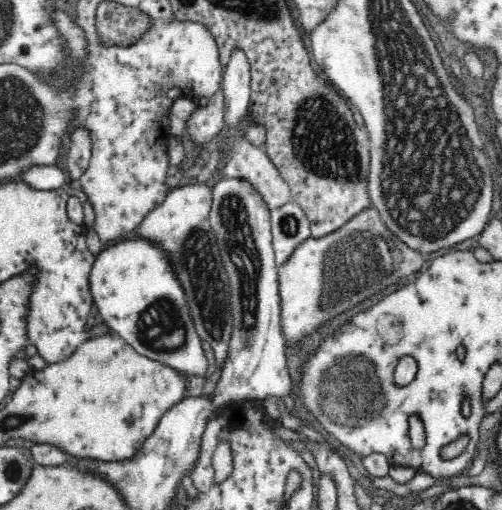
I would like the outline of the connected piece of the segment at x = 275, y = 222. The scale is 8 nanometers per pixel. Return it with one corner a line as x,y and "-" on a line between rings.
293,201
269,210
269,222
273,260
280,267
290,258
296,246
311,238
310,226
302,207

